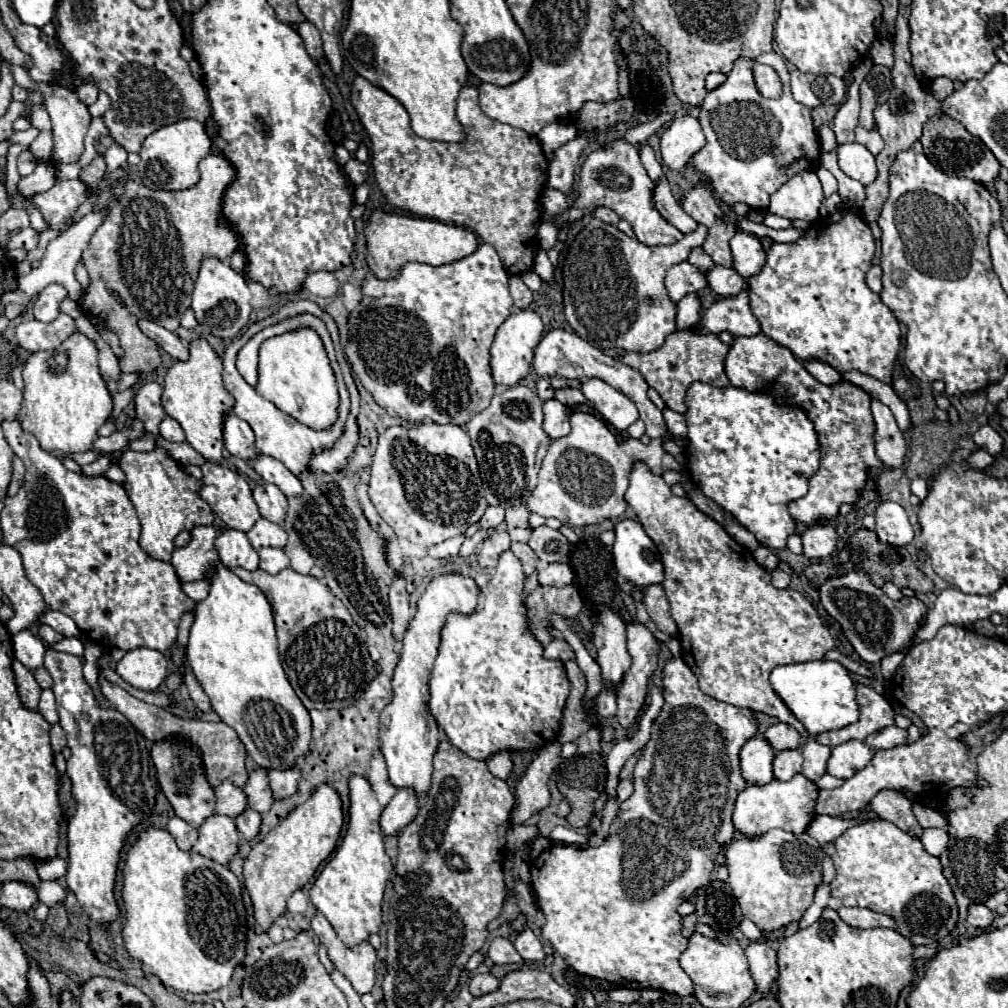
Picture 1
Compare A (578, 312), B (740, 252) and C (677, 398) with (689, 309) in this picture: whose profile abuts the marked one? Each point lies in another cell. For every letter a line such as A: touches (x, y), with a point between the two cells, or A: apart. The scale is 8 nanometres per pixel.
A: touches (675, 316)
B: apart
C: touches (686, 328)

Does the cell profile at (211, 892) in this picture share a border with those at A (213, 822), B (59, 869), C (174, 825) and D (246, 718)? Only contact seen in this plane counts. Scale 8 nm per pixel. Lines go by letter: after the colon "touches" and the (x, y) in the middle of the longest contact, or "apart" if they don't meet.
A: touches (208, 857)
B: apart
C: touches (175, 841)
D: apart

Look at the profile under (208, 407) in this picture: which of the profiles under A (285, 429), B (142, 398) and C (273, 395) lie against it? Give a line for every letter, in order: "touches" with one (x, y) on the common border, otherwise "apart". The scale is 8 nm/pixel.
A: touches (224, 384)
B: touches (161, 400)
C: apart

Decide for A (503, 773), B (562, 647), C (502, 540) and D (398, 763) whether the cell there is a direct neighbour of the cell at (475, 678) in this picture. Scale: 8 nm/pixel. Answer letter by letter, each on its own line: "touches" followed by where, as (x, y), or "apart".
A: touches (496, 753)
B: touches (551, 658)
C: touches (498, 560)
D: touches (435, 659)

